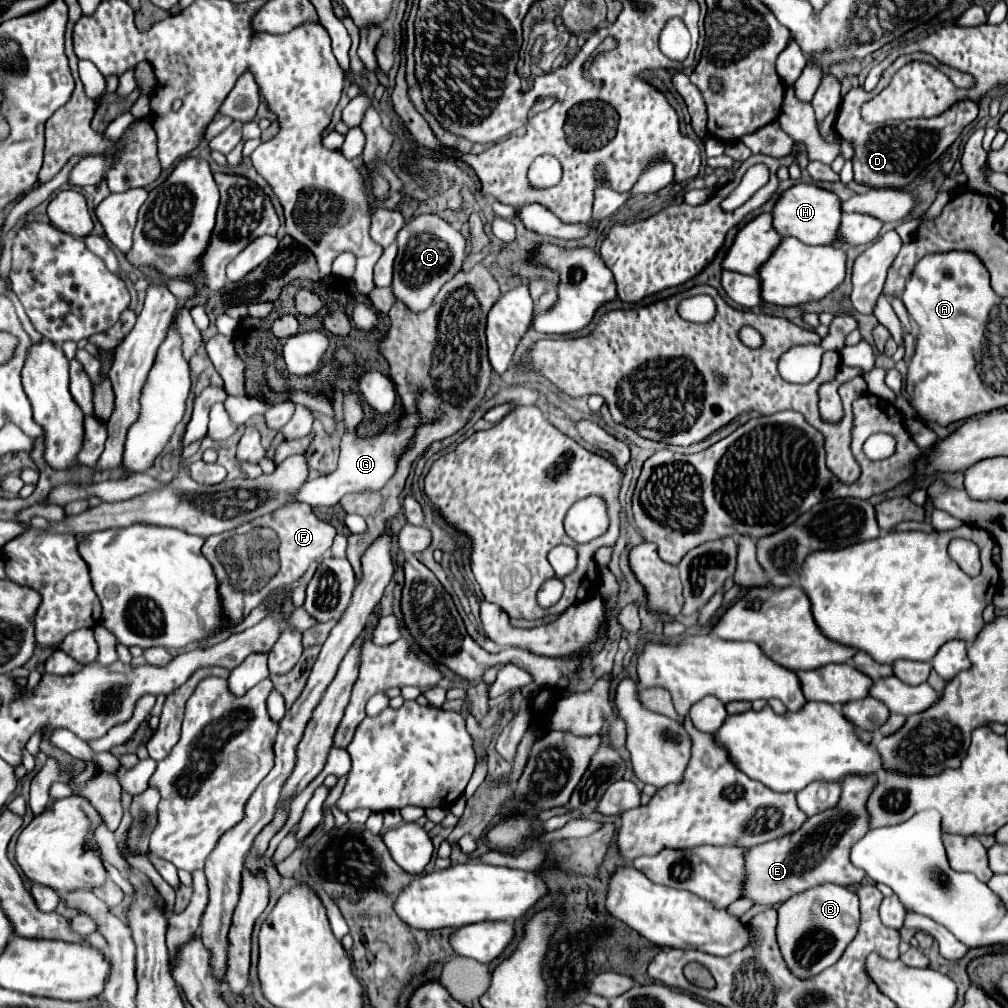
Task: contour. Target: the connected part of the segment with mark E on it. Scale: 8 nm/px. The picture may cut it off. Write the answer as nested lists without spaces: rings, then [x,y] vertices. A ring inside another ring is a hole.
[[[845,775],[841,779],[841,797],[837,807],[809,817],[799,829],[769,843],[745,851],[745,883],[743,895],[755,905],[779,905],[791,895],[821,883],[855,885],[861,883],[865,873],[849,861],[851,845],[869,831],[867,799],[879,775]],[[821,857],[821,859],[819,859]]]

